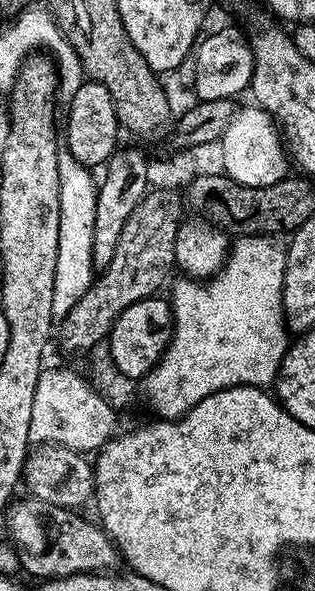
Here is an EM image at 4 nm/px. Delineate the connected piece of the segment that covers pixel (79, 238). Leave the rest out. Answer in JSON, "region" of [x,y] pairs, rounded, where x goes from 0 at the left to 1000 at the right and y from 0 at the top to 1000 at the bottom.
{"region":[[[206,254],[184,259],[184,333],[190,335],[190,416],[178,423],[178,479],[165,484],[165,531],[194,545],[267,504],[305,472],[292,443],[292,376],[305,372],[305,328],[311,315],[302,293],[273,284]]]}

